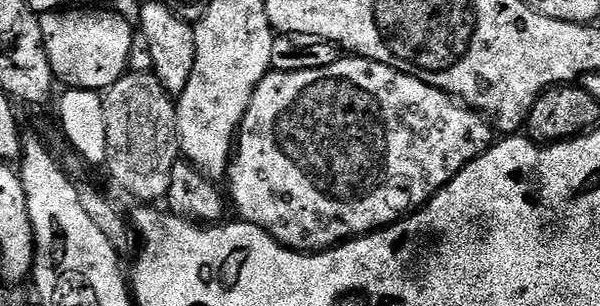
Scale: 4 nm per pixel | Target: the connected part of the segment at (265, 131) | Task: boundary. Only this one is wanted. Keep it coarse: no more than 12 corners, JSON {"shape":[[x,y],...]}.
{"shape":[[345,55],[271,71],[227,193],[299,253],[428,205],[494,126]]}

